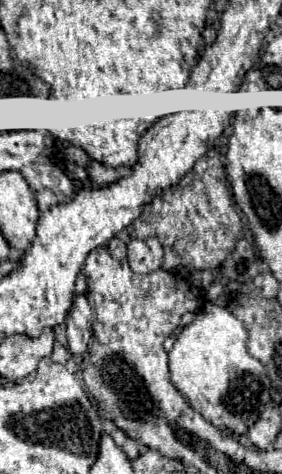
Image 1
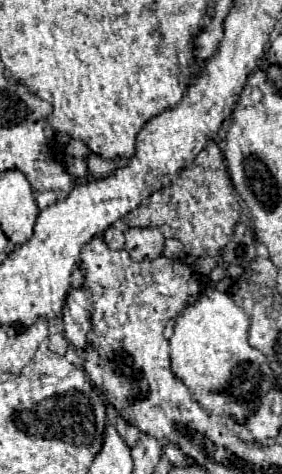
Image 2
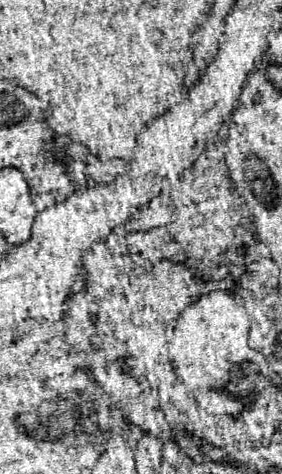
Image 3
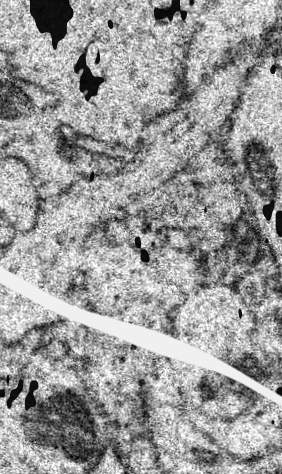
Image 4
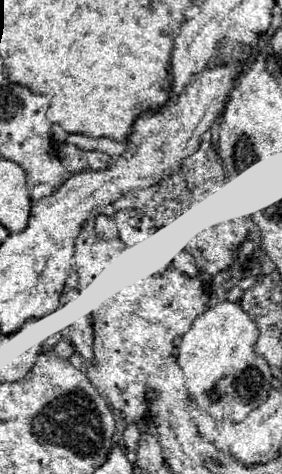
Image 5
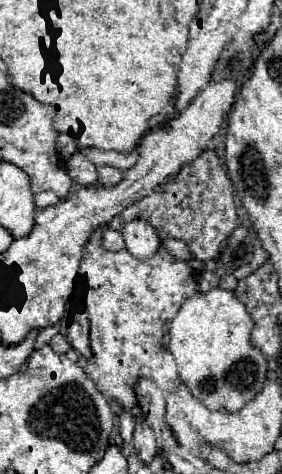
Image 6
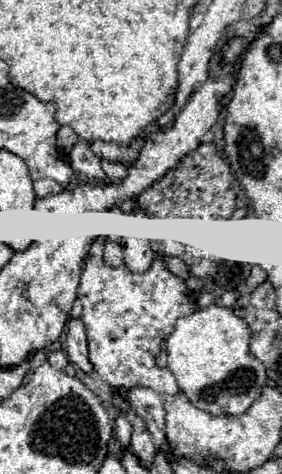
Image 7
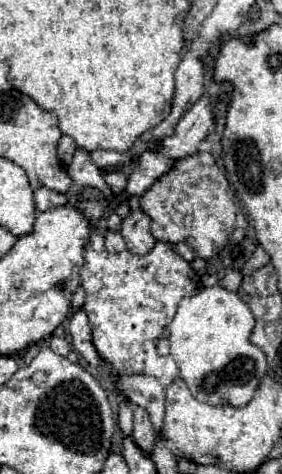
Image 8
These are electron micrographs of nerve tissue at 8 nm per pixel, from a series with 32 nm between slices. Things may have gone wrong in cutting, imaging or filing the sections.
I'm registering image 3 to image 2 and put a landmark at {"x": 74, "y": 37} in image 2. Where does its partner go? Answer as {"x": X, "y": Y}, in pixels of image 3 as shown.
{"x": 72, "y": 36}

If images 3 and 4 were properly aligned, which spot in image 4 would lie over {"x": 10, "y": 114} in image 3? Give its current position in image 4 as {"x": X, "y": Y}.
{"x": 14, "y": 107}

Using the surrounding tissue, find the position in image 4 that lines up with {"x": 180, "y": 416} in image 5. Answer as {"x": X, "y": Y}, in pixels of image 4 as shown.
{"x": 172, "y": 413}

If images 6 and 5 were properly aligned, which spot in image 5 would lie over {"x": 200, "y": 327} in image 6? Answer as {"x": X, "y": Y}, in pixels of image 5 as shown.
{"x": 208, "y": 340}

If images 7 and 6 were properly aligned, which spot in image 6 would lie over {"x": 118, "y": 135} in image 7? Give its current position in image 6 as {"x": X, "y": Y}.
{"x": 117, "y": 143}

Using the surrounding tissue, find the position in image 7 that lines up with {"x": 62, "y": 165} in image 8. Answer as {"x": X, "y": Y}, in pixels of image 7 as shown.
{"x": 63, "y": 156}

